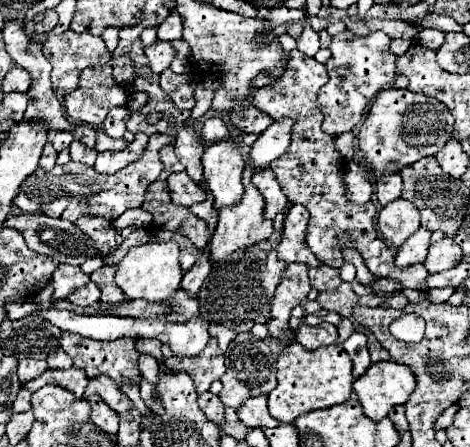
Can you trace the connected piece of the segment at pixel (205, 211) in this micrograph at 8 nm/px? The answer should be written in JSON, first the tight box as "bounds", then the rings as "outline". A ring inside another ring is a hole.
{"bounds":[190,180,218,230],"outline":[[[202,180],[200,185],[207,193],[206,200],[204,200],[204,202],[200,202],[200,204],[196,204],[196,206],[192,206],[190,210],[192,210],[192,214],[196,214],[198,218],[202,218],[202,220],[208,224],[208,230],[212,230],[212,228],[216,226],[218,212],[212,208],[212,194],[207,187],[207,183]]]}

